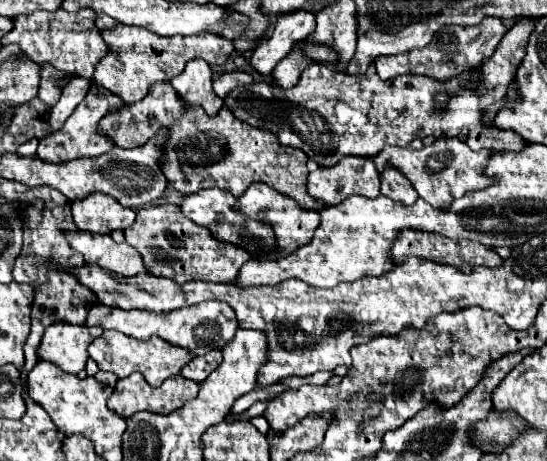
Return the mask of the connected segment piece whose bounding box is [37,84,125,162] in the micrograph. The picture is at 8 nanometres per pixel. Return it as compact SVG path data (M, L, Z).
M91 84L85 100L65 120L63 128L57 130L55 134L49 134L45 140L39 140L37 158L45 162L67 162L81 156L101 156L103 152L109 152L113 148L113 140L109 140L99 132L99 122L107 112L113 112L121 106L125 106L125 102L117 94L109 92L107 88L101 88L99 84Z

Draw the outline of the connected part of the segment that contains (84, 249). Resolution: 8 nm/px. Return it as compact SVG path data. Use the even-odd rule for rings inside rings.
M85 230L65 232L67 242L73 250L85 256L87 264L101 266L121 278L137 276L137 272L147 272L141 254L129 244L117 244L111 236L97 236Z

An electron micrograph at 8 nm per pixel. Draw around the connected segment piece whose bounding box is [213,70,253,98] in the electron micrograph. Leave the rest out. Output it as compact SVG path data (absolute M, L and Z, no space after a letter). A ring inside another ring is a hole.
M233 70L233 72L225 72L221 74L215 82L213 82L213 90L223 98L227 92L231 92L231 88L237 88L239 84L251 84L253 76L241 70Z

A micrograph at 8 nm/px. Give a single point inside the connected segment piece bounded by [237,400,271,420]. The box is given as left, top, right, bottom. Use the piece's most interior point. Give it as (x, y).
(258, 408)

